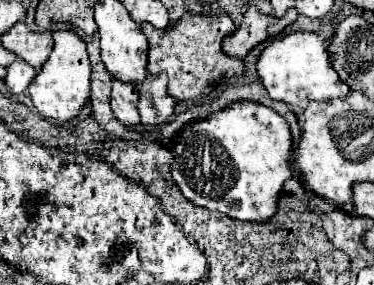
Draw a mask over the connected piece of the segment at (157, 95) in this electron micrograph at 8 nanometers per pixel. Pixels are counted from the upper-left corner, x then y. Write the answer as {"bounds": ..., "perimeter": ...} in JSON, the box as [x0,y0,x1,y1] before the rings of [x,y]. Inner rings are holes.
{"bounds":[138,74,176,126],"perimeter":[[[160,74],[158,78],[148,76],[144,84],[138,86],[138,90],[140,90],[138,110],[142,116],[142,124],[150,124],[150,126],[166,124],[174,114],[174,106],[176,106],[176,100],[166,92],[166,76]]]}

